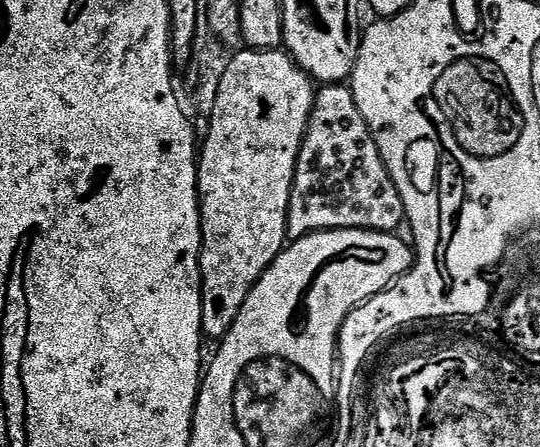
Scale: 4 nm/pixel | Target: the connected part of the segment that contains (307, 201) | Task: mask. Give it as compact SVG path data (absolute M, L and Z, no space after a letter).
M345 84L322 85L316 91L313 114L309 118L309 127L307 128L305 139L301 145L301 151L297 157L297 171L295 172L295 180L291 188L291 204L289 205L289 238L293 240L305 238L309 234L319 234L323 230L384 230L386 232L393 232L403 220L405 220L403 200L399 196L399 192L387 172L383 156L373 139L373 133L367 128L367 120L363 120L363 112L359 112L359 108L355 104L355 96L352 89Z

